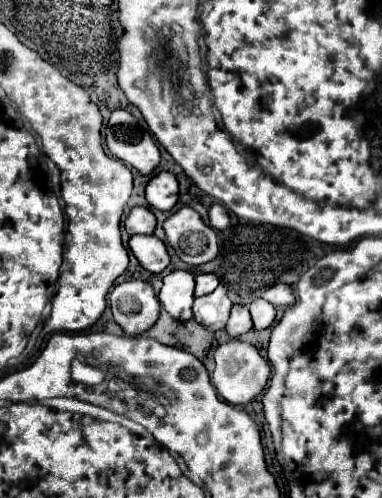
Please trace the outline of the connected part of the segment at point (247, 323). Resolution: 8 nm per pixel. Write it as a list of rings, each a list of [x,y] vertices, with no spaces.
[[[235,304],[233,310],[231,310],[231,318],[227,322],[227,334],[231,338],[237,338],[245,332],[249,332],[253,328],[253,322],[251,322],[251,314],[249,314],[249,308],[247,306],[239,306]]]

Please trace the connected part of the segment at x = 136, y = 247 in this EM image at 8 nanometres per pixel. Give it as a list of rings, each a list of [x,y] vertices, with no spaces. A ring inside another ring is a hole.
[[[153,234],[151,236],[131,236],[129,248],[133,250],[133,254],[139,260],[139,264],[145,270],[153,272],[153,274],[159,274],[159,272],[163,272],[169,266],[171,258],[167,254],[167,248]]]

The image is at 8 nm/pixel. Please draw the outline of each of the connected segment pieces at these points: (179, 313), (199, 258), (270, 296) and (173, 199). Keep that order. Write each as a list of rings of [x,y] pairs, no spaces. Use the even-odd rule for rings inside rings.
[[[173,270],[163,278],[163,288],[159,292],[159,300],[165,310],[175,320],[191,320],[193,312],[193,290],[195,290],[195,276],[187,270]]]
[[[191,206],[171,214],[163,228],[175,254],[189,266],[205,264],[220,253],[217,231],[207,226]]]
[[[275,284],[273,288],[267,288],[267,292],[263,292],[263,298],[267,302],[271,302],[275,308],[277,306],[291,306],[295,302],[295,294],[287,284]]]
[[[159,172],[147,184],[147,202],[155,210],[171,210],[177,204],[179,186],[173,172]]]

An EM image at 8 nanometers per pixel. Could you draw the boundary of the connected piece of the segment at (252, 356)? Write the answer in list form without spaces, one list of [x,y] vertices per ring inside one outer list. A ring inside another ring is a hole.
[[[231,340],[227,344],[221,344],[215,350],[215,362],[217,362],[217,368],[211,376],[211,382],[217,388],[217,392],[229,404],[249,404],[249,402],[253,402],[261,394],[261,390],[265,388],[269,374],[271,374],[269,364],[259,356],[257,348],[247,344],[247,342],[241,342],[241,340]]]

